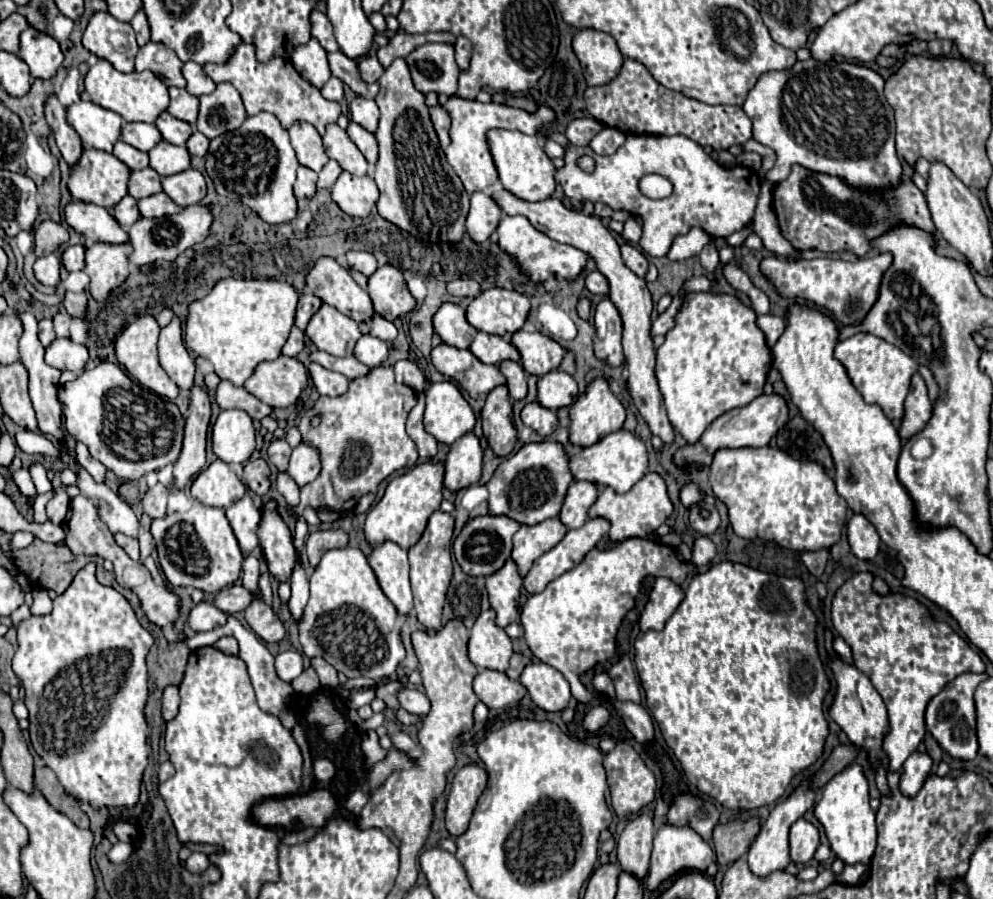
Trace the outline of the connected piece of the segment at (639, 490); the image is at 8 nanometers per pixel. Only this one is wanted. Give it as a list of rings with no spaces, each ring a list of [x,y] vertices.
[[[649,472],[645,474],[629,492],[615,492],[613,488],[605,488],[597,502],[589,508],[589,516],[601,516],[607,518],[611,522],[611,530],[609,530],[609,538],[615,542],[639,536],[639,538],[647,538],[651,536],[673,512],[673,504],[667,496],[667,486],[665,480],[657,474],[657,472]]]

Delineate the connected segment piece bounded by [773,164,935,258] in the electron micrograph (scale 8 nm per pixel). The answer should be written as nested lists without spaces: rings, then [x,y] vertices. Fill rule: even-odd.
[[[793,166],[793,172],[775,186],[773,210],[779,220],[779,230],[797,250],[821,250],[821,252],[853,252],[859,258],[871,252],[869,240],[883,234],[895,224],[913,224],[929,232],[935,232],[923,192],[909,180],[903,178],[899,188],[887,192],[857,192],[839,178],[811,172],[803,166]]]

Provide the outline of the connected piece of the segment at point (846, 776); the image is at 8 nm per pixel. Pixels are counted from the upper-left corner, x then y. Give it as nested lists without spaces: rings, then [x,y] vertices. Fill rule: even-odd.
[[[851,764],[835,774],[823,788],[823,798],[815,806],[815,818],[821,822],[831,850],[845,864],[869,864],[877,846],[875,812],[869,806],[869,784],[861,766]]]

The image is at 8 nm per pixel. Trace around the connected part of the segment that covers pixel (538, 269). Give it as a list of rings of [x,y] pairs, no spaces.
[[[505,214],[499,222],[497,234],[499,234],[499,248],[503,252],[507,252],[511,256],[511,260],[515,262],[515,266],[519,268],[519,272],[535,284],[545,282],[549,276],[557,276],[567,282],[573,282],[587,268],[587,262],[591,260],[591,256],[585,254],[583,250],[555,242],[549,236],[541,234],[539,230],[535,230],[531,226],[531,222],[525,216],[507,216]]]

